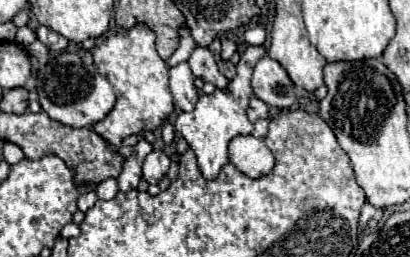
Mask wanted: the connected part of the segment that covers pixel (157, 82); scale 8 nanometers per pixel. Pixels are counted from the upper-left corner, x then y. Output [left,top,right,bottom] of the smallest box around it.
[92,24,174,148]

